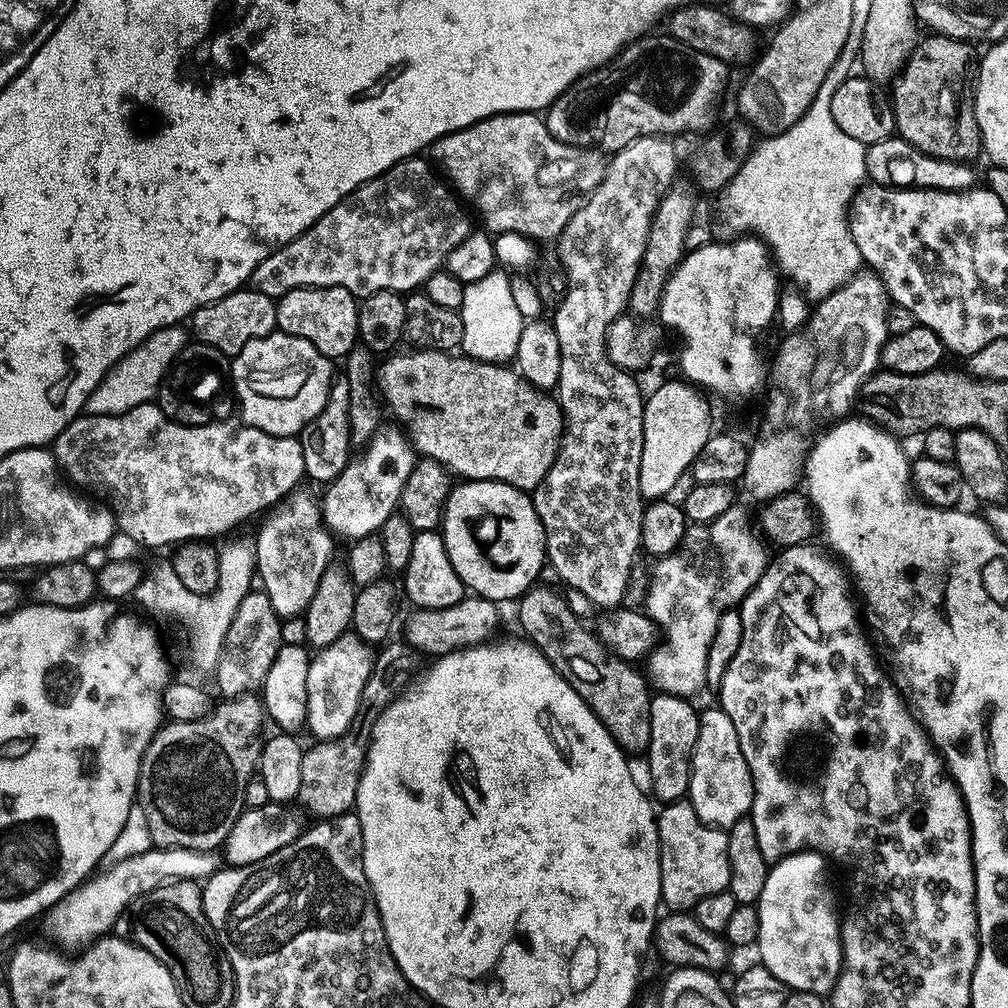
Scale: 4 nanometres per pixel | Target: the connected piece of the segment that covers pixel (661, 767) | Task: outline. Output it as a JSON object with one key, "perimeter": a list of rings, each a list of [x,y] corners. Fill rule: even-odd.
{"perimeter":[[[667,694],[653,695],[650,702],[650,742],[646,757],[648,756],[648,776],[652,779],[650,792],[657,801],[675,802],[687,797],[694,742],[698,742],[700,725],[700,712],[692,703],[691,699],[683,696]]]}

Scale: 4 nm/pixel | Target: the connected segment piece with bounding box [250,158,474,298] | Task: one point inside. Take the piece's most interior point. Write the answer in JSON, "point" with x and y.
{"point":[393,233]}

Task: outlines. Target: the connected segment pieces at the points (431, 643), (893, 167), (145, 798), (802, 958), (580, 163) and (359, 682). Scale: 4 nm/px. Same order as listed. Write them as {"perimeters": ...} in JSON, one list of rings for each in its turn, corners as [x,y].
{"perimeters":[[[[475,594],[465,595],[464,599],[459,600],[454,606],[416,608],[404,628],[405,634],[408,635],[405,636],[407,643],[425,657],[439,658],[463,648],[473,648],[491,641],[495,637],[492,635],[496,632],[496,623],[500,620],[496,608],[497,605],[493,601],[484,600]]],[[[899,138],[874,142],[866,148],[867,179],[890,188],[937,188],[943,192],[967,192],[978,184],[972,167],[971,163],[963,160],[934,158]]],[[[256,694],[224,698],[220,702],[221,704],[217,708],[215,705],[206,715],[197,720],[173,720],[165,723],[152,737],[152,741],[148,744],[148,749],[144,752],[144,757],[140,763],[140,777],[136,783],[136,795],[138,797],[138,806],[146,814],[146,822],[150,826],[150,834],[152,835],[152,843],[157,848],[193,848],[199,852],[211,852],[219,849],[228,839],[234,822],[245,810],[246,782],[253,780],[258,772],[262,737],[265,735],[264,722],[266,723],[266,713],[261,697]]],[[[805,850],[803,852],[795,852],[789,856],[783,856],[780,860],[775,861],[768,869],[768,877],[766,878],[766,886],[762,886],[762,894],[760,899],[756,901],[754,907],[758,914],[758,938],[756,939],[755,951],[760,951],[759,963],[766,970],[770,970],[770,974],[774,974],[774,978],[778,978],[778,982],[782,982],[785,989],[794,992],[809,992],[818,996],[827,997],[832,989],[836,986],[836,980],[840,976],[840,969],[844,966],[844,947],[840,944],[840,925],[842,923],[842,912],[836,909],[836,892],[832,889],[832,884],[828,881],[828,864],[823,852],[814,852]]],[[[503,112],[482,122],[474,122],[462,130],[438,138],[432,143],[430,156],[437,165],[440,163],[444,167],[443,175],[449,176],[447,179],[451,187],[480,211],[485,224],[483,227],[489,233],[513,232],[538,242],[553,241],[559,237],[574,211],[573,205],[564,203],[571,196],[583,197],[593,192],[602,182],[606,171],[605,153],[593,147],[579,148],[577,144],[567,144],[554,138],[547,123],[534,112]]],[[[346,634],[338,638],[330,646],[319,649],[319,652],[311,659],[309,673],[306,674],[306,728],[316,735],[317,741],[333,740],[345,735],[351,729],[360,709],[362,690],[372,673],[373,659],[373,649],[355,634]]]]}

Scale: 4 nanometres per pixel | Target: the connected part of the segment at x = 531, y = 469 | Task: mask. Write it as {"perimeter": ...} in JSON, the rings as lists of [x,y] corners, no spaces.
{"perimeter":[[[429,348],[408,351],[412,352],[397,351],[385,359],[389,359],[385,364],[381,363],[379,365],[378,392],[386,408],[386,403],[388,403],[389,410],[396,415],[397,421],[395,420],[395,423],[402,429],[413,449],[421,457],[441,464],[453,477],[460,476],[456,478],[463,478],[464,480],[497,480],[515,488],[535,490],[542,482],[542,478],[550,470],[550,466],[556,457],[556,452],[560,449],[560,438],[564,434],[564,413],[560,411],[559,403],[545,391],[523,380],[515,367],[502,364],[488,364],[485,360],[474,360],[471,356],[453,354],[452,352],[435,352]]]}

